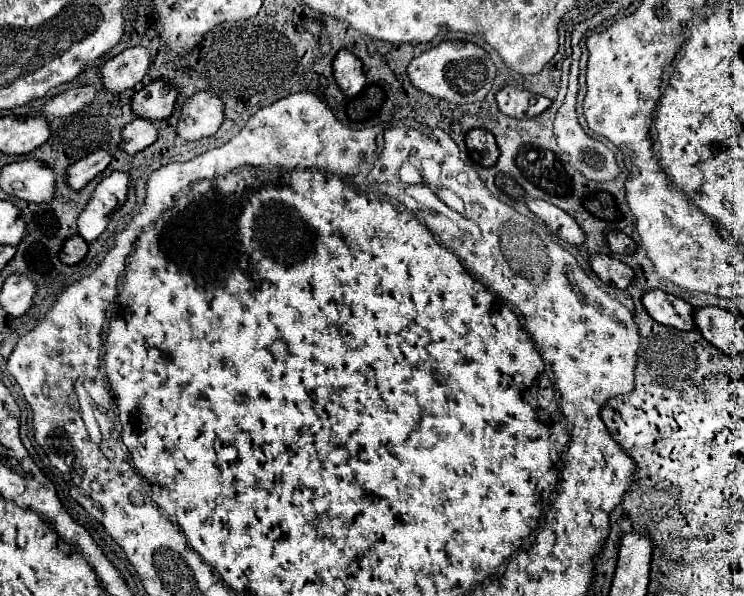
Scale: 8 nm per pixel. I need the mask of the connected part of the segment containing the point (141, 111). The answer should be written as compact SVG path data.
M151 82L131 98L131 110L135 116L145 120L165 120L169 118L173 104L177 100L177 88L167 82Z

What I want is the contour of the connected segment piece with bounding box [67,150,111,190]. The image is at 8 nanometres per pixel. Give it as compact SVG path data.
M105 150L93 152L77 162L73 162L67 170L67 186L73 190L81 190L87 182L91 182L99 172L103 172L107 168L107 164L111 162L111 154Z

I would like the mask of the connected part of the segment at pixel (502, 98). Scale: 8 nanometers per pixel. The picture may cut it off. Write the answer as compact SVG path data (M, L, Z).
M505 86L497 92L497 106L511 118L533 118L551 106L551 100L517 86Z

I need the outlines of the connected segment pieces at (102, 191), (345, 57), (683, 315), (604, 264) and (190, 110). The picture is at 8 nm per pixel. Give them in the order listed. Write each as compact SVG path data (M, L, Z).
M113 172L97 184L77 218L77 232L85 242L93 242L107 228L111 212L127 198L127 184L129 176L125 172Z
M339 50L335 60L333 60L333 76L339 84L339 88L347 96L357 96L363 86L365 86L365 76L363 76L363 64L361 60L351 54L349 50Z
M649 290L643 296L643 304L649 316L659 324L671 326L677 330L695 330L693 306L687 304L685 300L661 290Z
M595 254L591 258L591 268L593 272L609 286L615 286L619 290L629 288L629 284L633 282L633 268L629 268L627 264L619 262L617 258L611 258L607 254Z
M199 92L183 104L181 118L177 122L177 136L185 142L213 136L223 118L221 100L209 92Z

